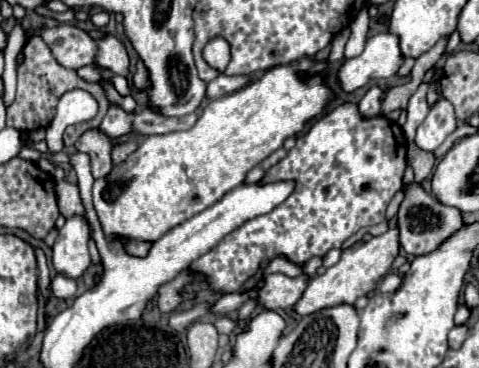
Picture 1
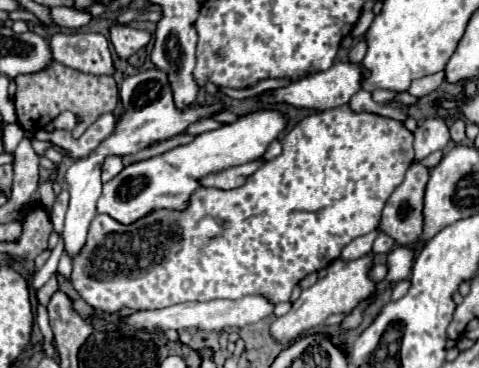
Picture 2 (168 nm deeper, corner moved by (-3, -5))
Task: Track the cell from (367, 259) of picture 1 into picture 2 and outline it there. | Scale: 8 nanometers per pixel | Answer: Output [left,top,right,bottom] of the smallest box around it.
[270,252,376,344]

